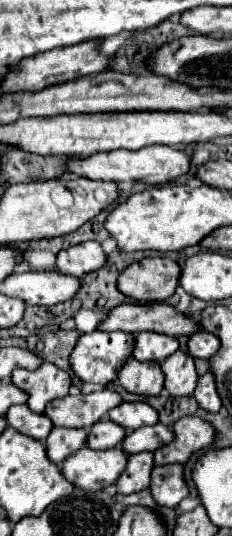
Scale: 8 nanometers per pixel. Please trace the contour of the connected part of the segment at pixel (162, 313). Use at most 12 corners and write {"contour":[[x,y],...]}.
{"contour":[[163,302],[113,308],[99,330],[191,336],[189,314]]}

